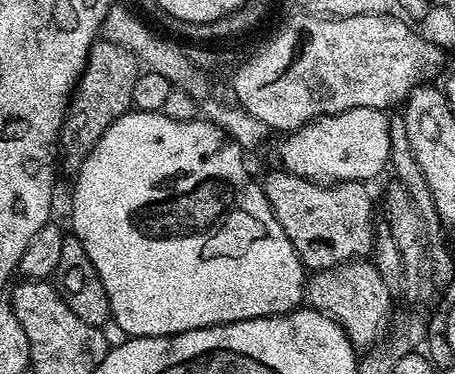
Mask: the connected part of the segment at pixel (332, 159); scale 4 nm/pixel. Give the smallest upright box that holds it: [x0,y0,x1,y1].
[280,107,390,183]

